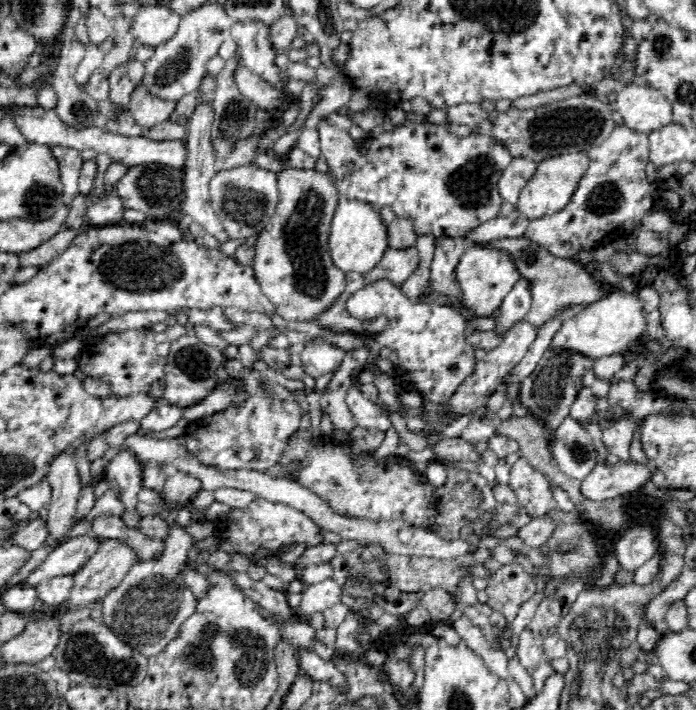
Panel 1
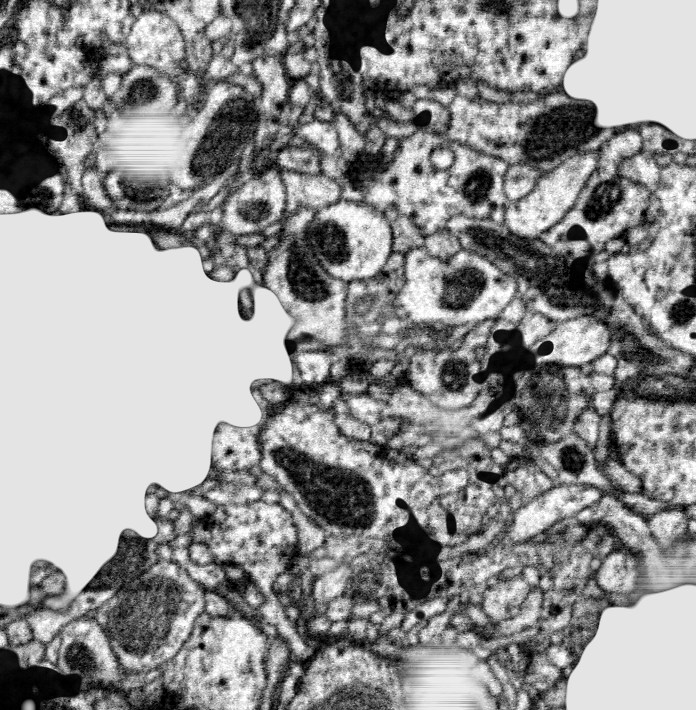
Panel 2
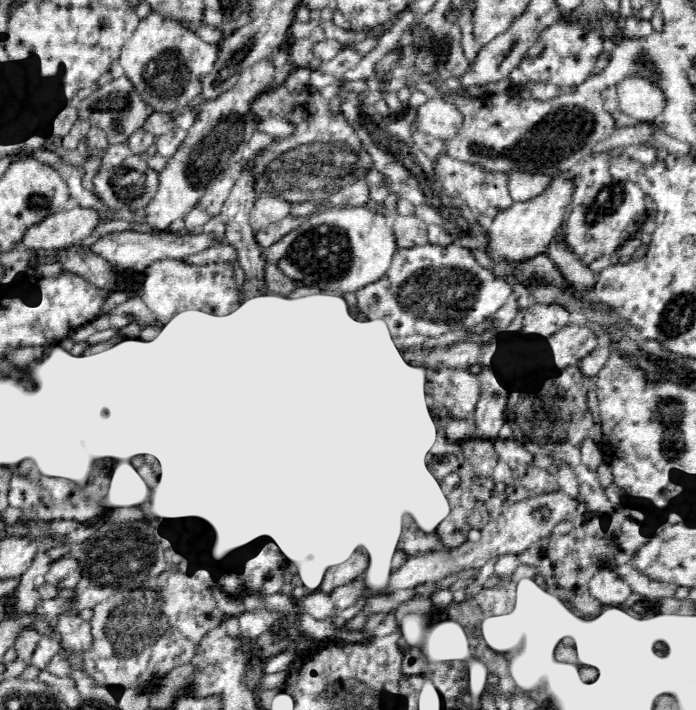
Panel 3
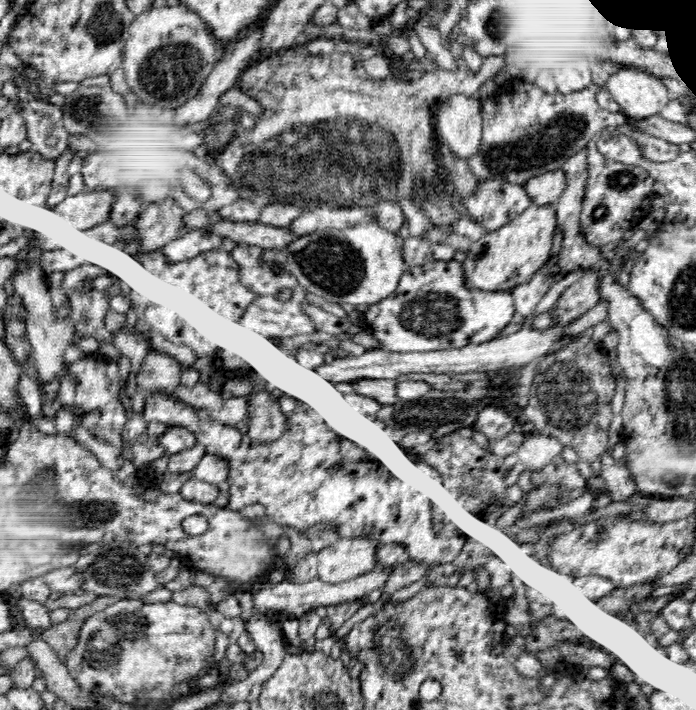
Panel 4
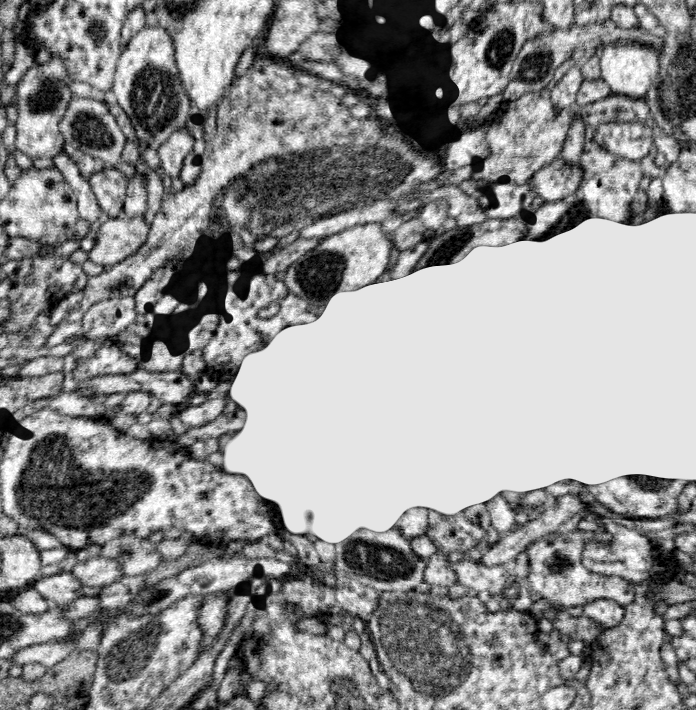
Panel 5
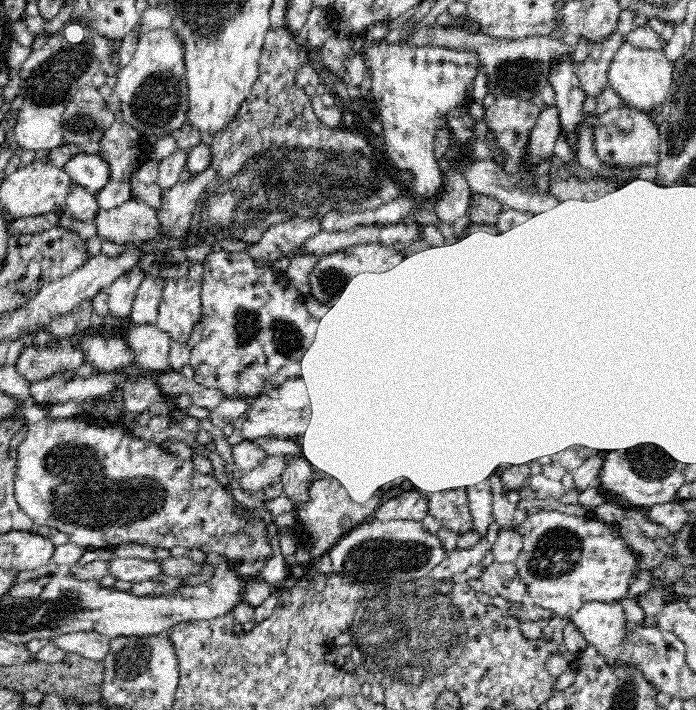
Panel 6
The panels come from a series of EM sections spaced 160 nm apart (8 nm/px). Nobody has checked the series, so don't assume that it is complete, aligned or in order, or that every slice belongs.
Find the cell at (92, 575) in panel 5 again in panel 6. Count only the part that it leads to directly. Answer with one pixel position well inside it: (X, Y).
(134, 571)

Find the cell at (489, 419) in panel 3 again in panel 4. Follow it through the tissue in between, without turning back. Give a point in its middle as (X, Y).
(493, 422)

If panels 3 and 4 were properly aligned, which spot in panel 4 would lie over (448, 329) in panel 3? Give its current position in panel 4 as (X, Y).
(455, 337)

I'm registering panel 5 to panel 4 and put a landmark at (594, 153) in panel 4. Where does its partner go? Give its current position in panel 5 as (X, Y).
(586, 151)

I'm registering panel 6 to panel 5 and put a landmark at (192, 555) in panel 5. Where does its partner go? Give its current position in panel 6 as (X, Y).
(195, 574)

